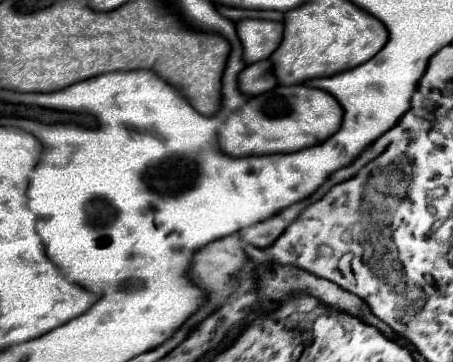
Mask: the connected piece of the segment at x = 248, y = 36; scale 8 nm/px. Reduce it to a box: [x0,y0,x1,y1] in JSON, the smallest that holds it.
[236,19,282,65]

